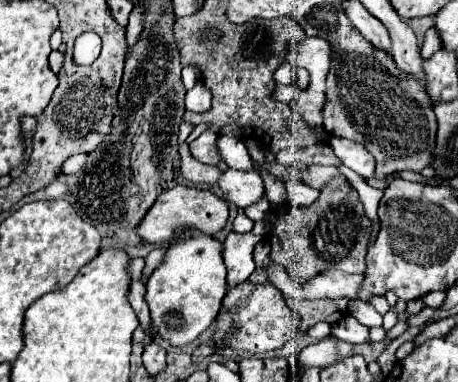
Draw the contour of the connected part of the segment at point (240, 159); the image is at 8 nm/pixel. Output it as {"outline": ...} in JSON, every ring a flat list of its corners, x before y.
{"outline":[[219,136,217,138,217,146,219,146,219,152,221,152,223,160,231,168,237,168,237,170,255,170,255,162,245,152,243,140,237,140,235,136]]}

